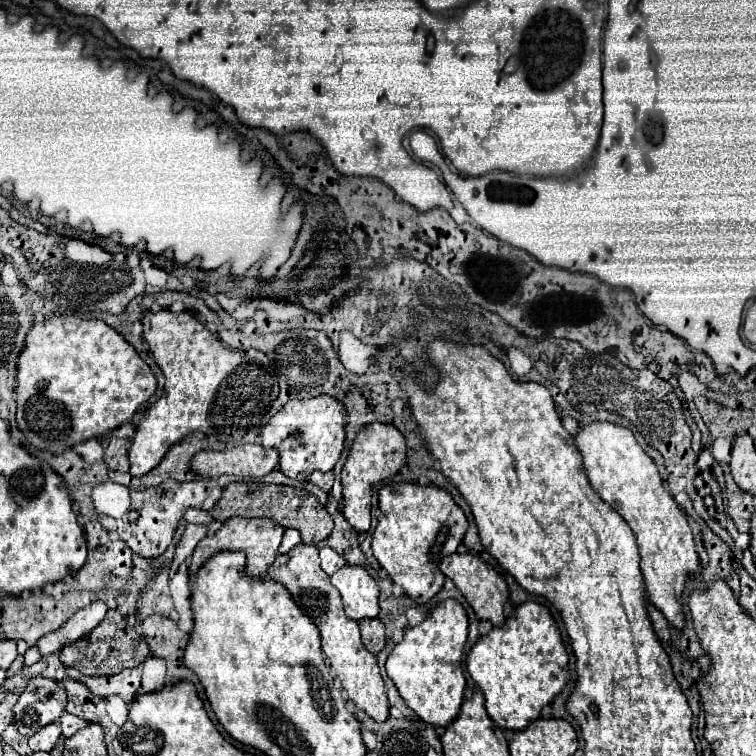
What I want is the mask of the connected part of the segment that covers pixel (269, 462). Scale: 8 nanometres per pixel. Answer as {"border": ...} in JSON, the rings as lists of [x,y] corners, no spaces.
{"border":[[[242,444],[224,452],[216,450],[198,452],[192,458],[192,470],[208,478],[220,478],[224,474],[260,478],[276,470],[278,460],[280,454],[276,448],[264,448],[260,444]]]}

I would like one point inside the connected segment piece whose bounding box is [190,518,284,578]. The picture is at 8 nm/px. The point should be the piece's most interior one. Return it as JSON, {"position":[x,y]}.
{"position":[260,538]}

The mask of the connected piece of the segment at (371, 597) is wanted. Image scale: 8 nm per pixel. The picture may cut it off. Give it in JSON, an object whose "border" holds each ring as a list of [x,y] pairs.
{"border":[[[346,564],[332,574],[332,584],[338,588],[348,618],[376,618],[378,616],[378,584],[362,568]]]}

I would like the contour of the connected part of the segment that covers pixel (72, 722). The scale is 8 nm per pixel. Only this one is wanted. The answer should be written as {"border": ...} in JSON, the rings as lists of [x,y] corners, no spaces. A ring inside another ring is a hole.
{"border":[[[64,712],[64,714],[60,716],[60,726],[62,726],[62,734],[68,738],[68,736],[72,736],[74,732],[90,726],[90,722],[86,722],[84,718],[78,718],[78,716],[72,716],[72,714]]]}

